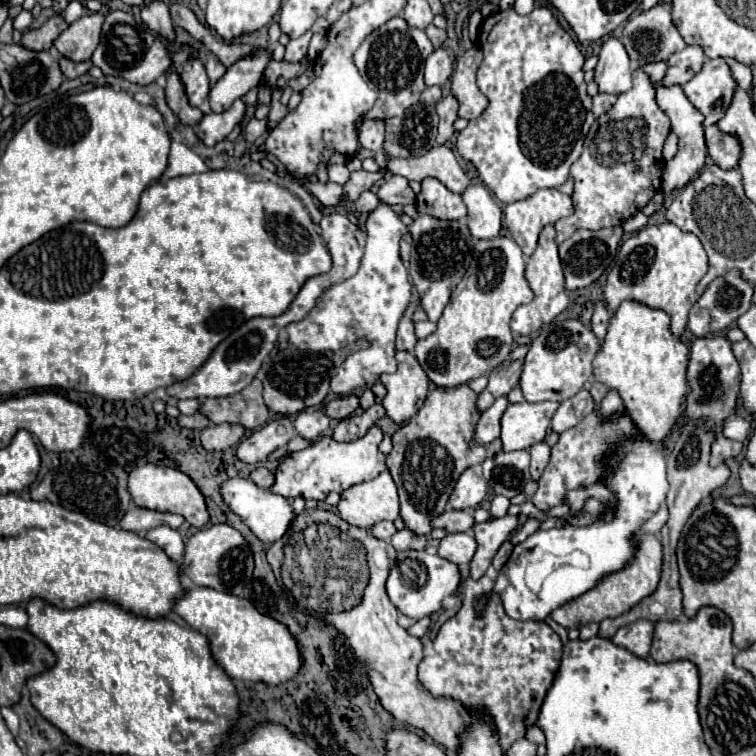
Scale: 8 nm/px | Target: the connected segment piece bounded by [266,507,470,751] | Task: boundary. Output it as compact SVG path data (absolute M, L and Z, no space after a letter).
M312 509L311 515L307 510L298 514L293 520L288 532L275 543L266 545L266 559L274 571L274 575L279 584L282 584L280 575L280 561L284 559L282 547L284 547L289 535L303 531L312 524L328 523L330 525L340 525L340 529L344 529L346 533L352 533L352 537L356 537L358 541L364 543L366 551L368 551L368 567L370 567L370 583L364 591L364 599L360 605L356 605L354 609L346 611L346 613L322 613L321 619L326 621L326 625L334 627L338 633L342 633L346 637L346 641L350 643L354 657L362 661L364 671L374 687L374 693L378 695L382 707L394 715L396 721L406 723L418 731L424 731L432 741L436 741L438 745L444 745L446 749L456 751L460 745L458 735L464 731L464 727L470 723L470 717L464 715L466 709L448 697L434 697L430 691L426 691L426 687L418 681L418 665L422 661L422 643L420 639L412 637L406 633L406 629L402 629L398 625L398 609L392 605L392 601L388 599L386 593L386 579L388 573L392 569L392 565L396 563L396 551L388 541L376 539L368 533L368 529L360 529L354 527L340 519L340 515L332 511L324 511L324 509Z

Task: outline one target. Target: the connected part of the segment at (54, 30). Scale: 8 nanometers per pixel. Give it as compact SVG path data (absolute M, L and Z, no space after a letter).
M62 15L50 17L42 27L38 29L28 29L22 37L22 45L32 49L32 51L48 51L54 43L54 39L68 27Z

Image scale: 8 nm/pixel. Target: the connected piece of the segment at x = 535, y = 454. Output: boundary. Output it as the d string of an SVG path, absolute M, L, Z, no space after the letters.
M542 441L540 445L534 445L530 449L530 455L532 455L532 463L530 463L530 475L534 481L538 481L542 477L542 471L544 467L548 465L550 461L550 447Z

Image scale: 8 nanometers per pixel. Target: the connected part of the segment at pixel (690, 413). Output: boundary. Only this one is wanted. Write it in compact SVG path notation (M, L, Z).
M710 337L710 339L696 339L690 349L690 363L688 363L688 383L690 393L686 399L686 417L688 419L706 419L708 427L716 431L716 441L712 445L712 465L720 461L732 459L742 451L742 443L724 439L722 437L722 421L724 417L732 415L736 409L738 389L740 389L740 367L730 349L730 341L724 337Z

